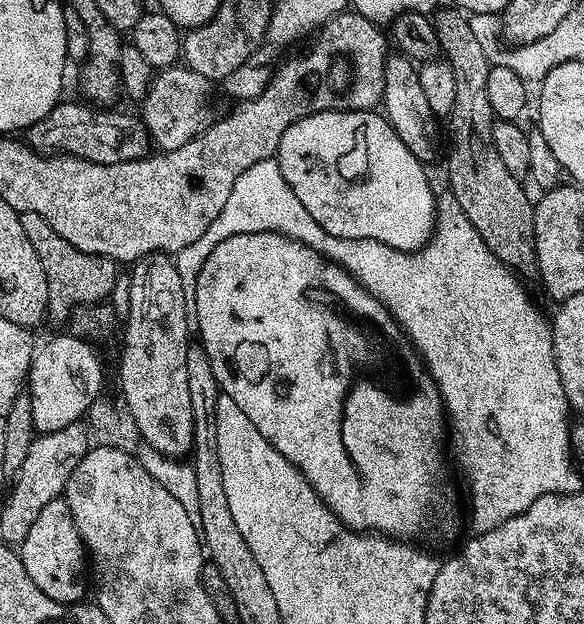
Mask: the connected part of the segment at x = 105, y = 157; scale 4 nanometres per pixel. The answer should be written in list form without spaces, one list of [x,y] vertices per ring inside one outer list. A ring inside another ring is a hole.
[[[61,101],[44,119],[24,132],[27,145],[40,154],[70,154],[92,163],[114,164],[145,157],[152,143],[142,120],[122,112],[96,112],[87,103]]]

